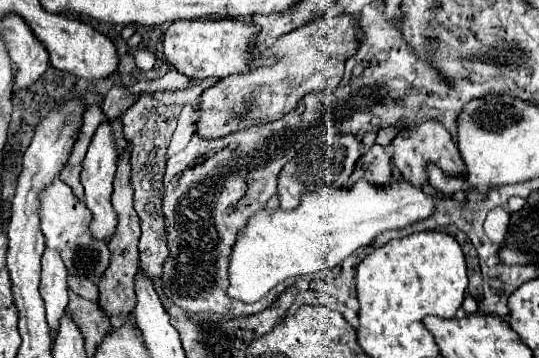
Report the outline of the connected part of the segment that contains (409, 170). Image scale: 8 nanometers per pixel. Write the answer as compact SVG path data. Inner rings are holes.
M426 120L422 124L418 124L412 130L402 130L394 142L392 142L392 162L396 164L396 168L402 172L402 176L406 180L410 180L414 186L422 186L424 190L428 190L428 194L432 194L434 190L430 190L430 186L426 184L426 172L424 172L424 164L428 160L432 160L436 166L440 166L446 174L462 174L464 172L464 164L460 158L460 152L450 136L450 132L444 128L442 122L438 120Z

